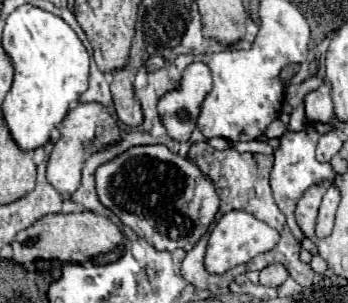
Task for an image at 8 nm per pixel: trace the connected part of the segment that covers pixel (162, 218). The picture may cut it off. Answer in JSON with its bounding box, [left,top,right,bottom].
[95,144,219,252]

